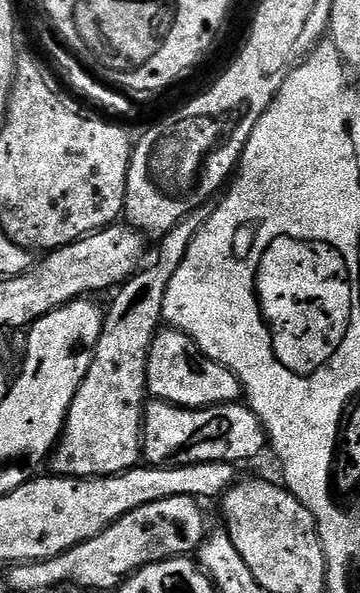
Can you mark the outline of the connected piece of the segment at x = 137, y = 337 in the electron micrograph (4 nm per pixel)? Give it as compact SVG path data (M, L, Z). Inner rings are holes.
M202 205L193 210L177 227L173 227L158 242L159 254L155 261L148 260L133 274L129 280L114 290L115 298L111 306L106 306L103 314L103 333L95 348L95 358L73 399L67 412L67 422L63 425L63 436L53 450L49 465L61 477L108 477L114 473L123 473L126 469L134 469L140 464L143 452L143 411L149 401L147 392L147 360L149 347L155 334L164 324L163 308L165 307L165 291L169 291L169 279L177 275L177 267L185 263L185 255L193 243L193 239L205 227L211 218L212 206Z

